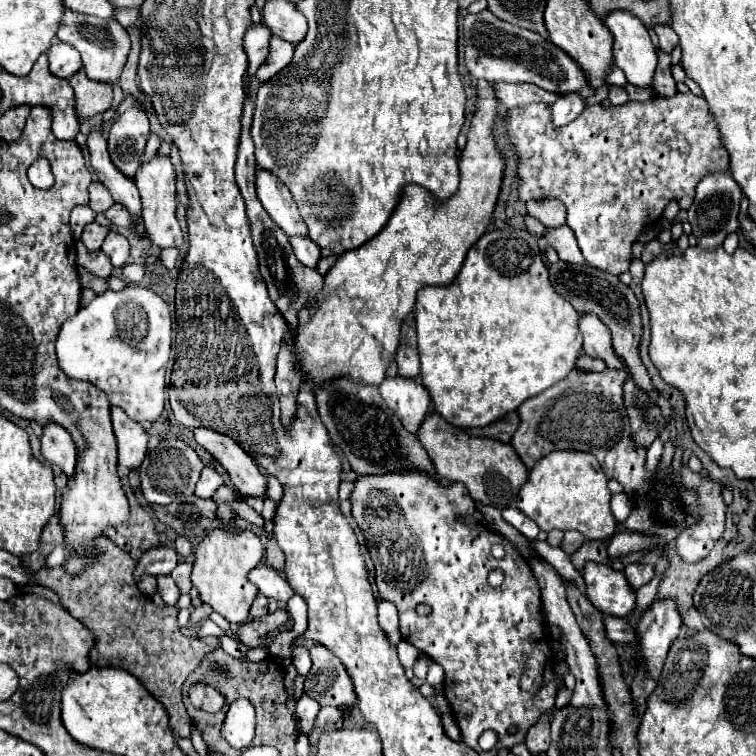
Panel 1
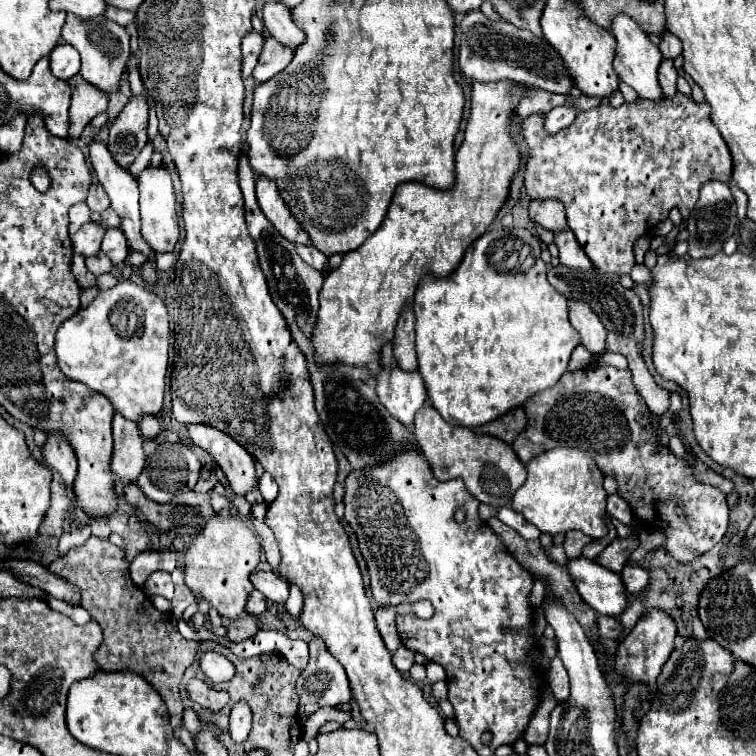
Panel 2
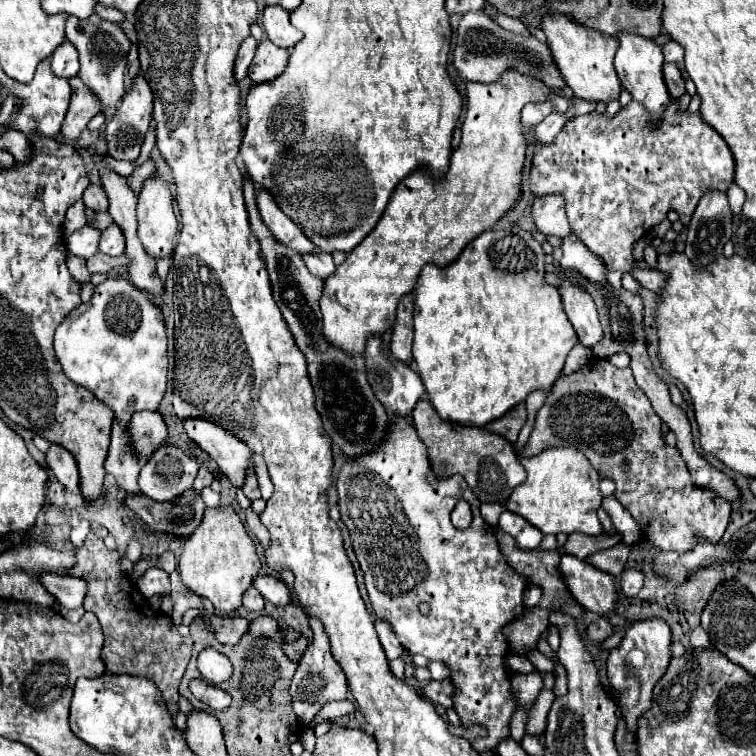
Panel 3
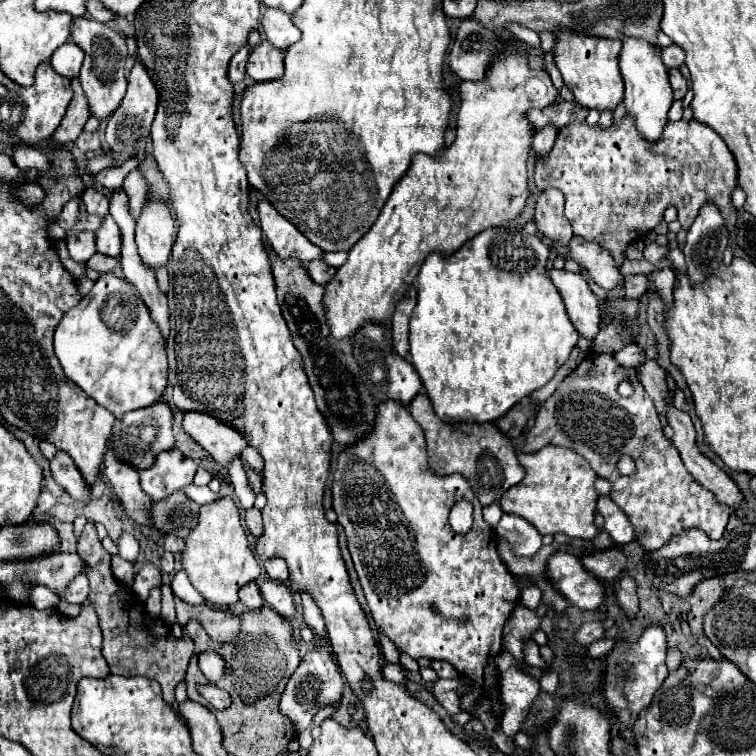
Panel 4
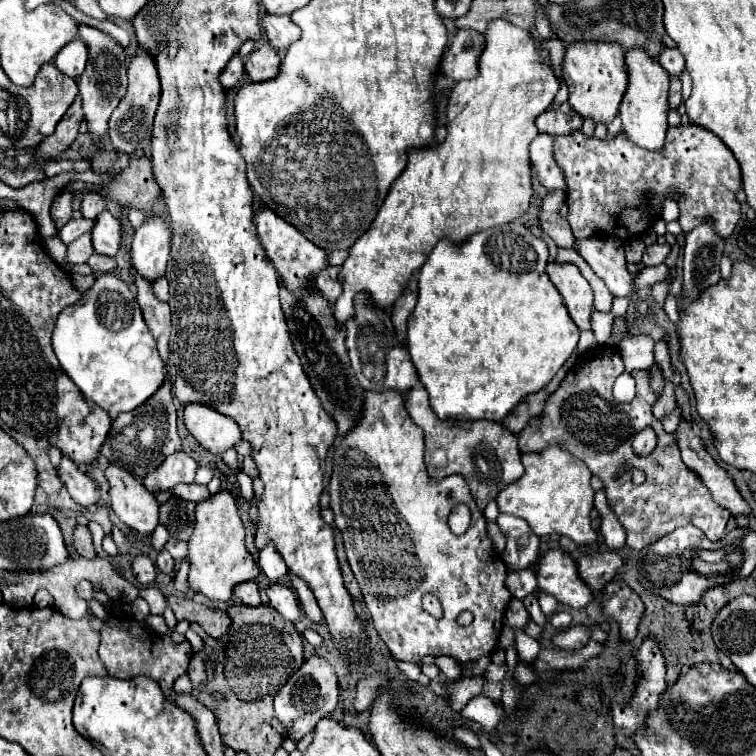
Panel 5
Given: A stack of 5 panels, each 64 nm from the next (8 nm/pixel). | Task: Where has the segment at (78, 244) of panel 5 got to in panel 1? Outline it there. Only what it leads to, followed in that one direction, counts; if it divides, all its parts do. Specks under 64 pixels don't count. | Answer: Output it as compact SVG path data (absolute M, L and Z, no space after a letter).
M92 222L92 224L88 224L88 228L84 228L80 240L84 242L84 246L86 246L90 252L96 252L96 250L100 250L104 238L106 238L106 228L100 226L98 222Z

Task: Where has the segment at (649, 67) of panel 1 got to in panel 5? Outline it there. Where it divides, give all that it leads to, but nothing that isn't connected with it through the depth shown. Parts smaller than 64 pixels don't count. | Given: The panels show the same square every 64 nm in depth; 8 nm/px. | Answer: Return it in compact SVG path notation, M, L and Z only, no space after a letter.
M630 48L624 54L626 72L628 72L628 88L620 106L620 116L624 130L628 138L632 138L634 144L640 144L648 150L660 150L666 138L668 122L668 90L670 90L670 76L668 72L658 64L656 58L652 58L644 48Z

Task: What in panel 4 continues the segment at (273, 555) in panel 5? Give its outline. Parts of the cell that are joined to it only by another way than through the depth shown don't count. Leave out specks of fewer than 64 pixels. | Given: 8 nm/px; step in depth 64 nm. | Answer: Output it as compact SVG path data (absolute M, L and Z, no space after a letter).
M268 560L268 562L264 562L264 568L266 568L268 576L278 582L290 580L290 572L288 572L288 566L284 564L284 560Z

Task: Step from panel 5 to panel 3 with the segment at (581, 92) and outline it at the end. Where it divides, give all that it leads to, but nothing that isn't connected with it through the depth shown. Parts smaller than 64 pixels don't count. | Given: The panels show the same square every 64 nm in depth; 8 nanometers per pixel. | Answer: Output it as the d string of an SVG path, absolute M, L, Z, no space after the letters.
M548 12L542 18L542 30L546 34L548 46L554 54L554 60L566 84L574 90L578 98L590 100L590 102L610 102L620 96L620 80L612 64L618 48L616 36L602 34L592 28L584 28L576 20L558 12Z

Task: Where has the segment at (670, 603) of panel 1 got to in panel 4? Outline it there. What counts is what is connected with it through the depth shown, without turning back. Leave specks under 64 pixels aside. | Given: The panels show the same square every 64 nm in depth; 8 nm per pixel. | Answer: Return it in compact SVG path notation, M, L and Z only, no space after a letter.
M650 624L644 628L642 636L636 642L622 640L608 654L608 670L606 670L606 700L608 706L616 712L616 720L620 724L620 736L634 742L632 724L636 722L642 708L648 708L656 688L668 676L666 668L666 634L658 624Z

